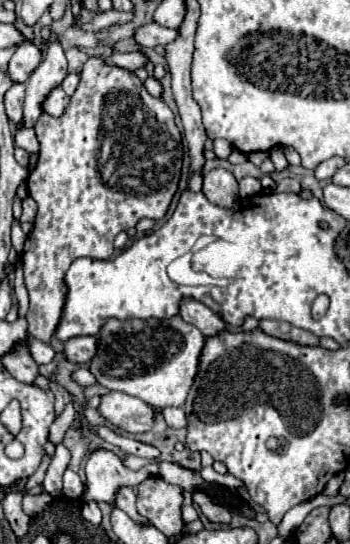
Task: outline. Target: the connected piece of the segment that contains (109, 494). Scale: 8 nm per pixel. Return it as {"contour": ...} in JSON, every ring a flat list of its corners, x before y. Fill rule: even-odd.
{"contour":[[95,451,87,465,87,491,83,495,85,501,105,501,115,503,115,495,121,487,137,487,151,475,157,475,157,463,147,465,147,469,131,471,123,465,123,461,111,451]]}

